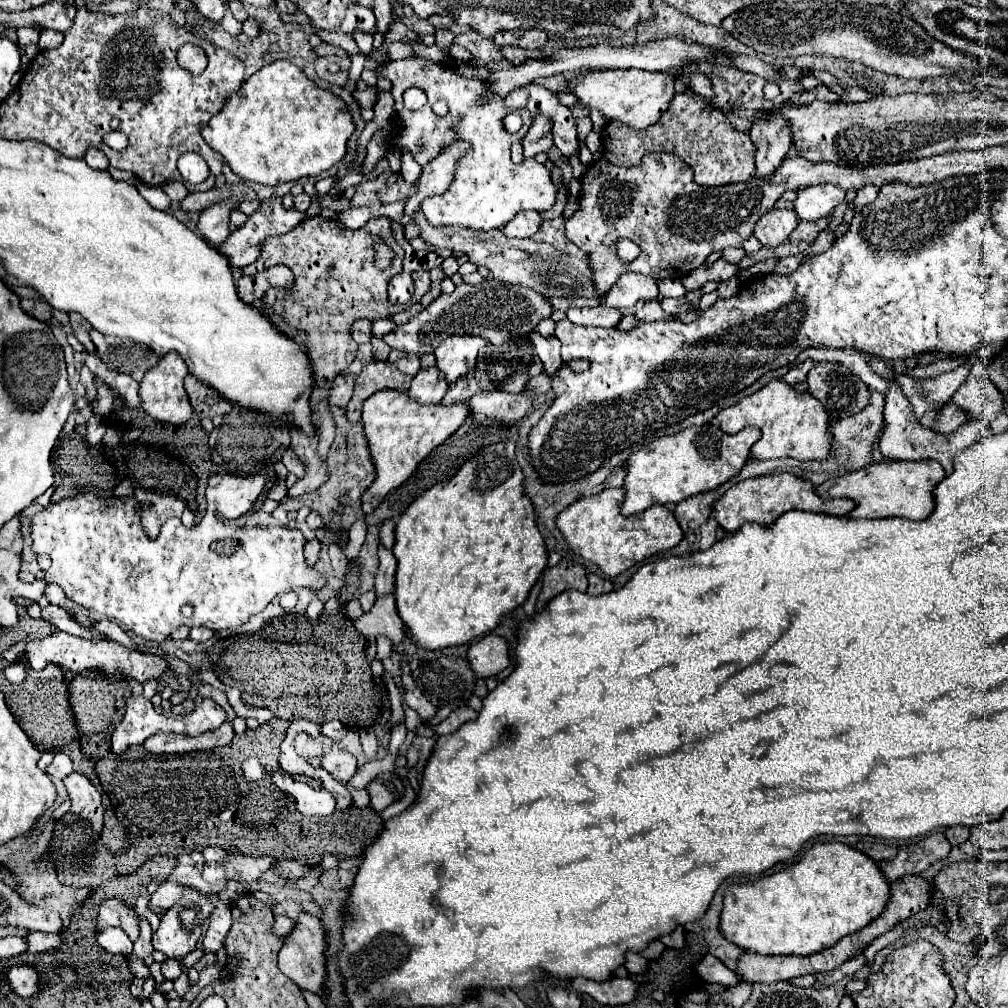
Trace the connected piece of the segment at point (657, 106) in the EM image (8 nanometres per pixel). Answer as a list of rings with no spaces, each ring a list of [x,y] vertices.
[[[591,70],[571,78],[567,88],[587,108],[595,108],[609,120],[619,120],[641,130],[655,124],[667,110],[667,104],[675,96],[675,76],[647,70]]]

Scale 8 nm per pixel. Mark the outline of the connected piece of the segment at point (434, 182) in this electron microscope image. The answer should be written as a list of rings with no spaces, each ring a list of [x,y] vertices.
[[[457,142],[451,148],[447,148],[443,154],[439,154],[435,160],[431,160],[427,166],[423,166],[423,172],[417,180],[417,192],[405,204],[405,216],[409,216],[413,210],[417,210],[419,204],[423,202],[423,198],[447,192],[447,188],[453,180],[453,174],[455,174],[455,164],[457,164],[459,156],[463,156],[467,150],[469,150],[469,146],[465,142],[463,144]]]

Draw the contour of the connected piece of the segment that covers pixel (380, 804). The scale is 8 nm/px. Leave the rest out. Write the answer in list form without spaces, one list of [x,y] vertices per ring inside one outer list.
[[[379,776],[375,782],[371,782],[367,786],[367,792],[371,796],[371,808],[375,812],[383,812],[395,800],[395,792],[389,790],[387,786],[383,786],[383,780],[387,780],[387,778],[385,776]]]

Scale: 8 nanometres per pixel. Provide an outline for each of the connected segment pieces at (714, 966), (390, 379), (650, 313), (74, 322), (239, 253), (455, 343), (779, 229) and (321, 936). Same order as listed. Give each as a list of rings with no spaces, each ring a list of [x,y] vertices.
[[[707,954],[699,966],[697,966],[697,972],[699,976],[705,980],[705,982],[715,982],[715,984],[723,984],[723,986],[737,986],[741,980],[739,976],[729,970],[719,958],[715,958],[713,954]]]
[[[371,360],[355,380],[355,394],[345,410],[347,420],[353,424],[361,420],[361,406],[371,394],[375,394],[379,390],[405,392],[405,390],[409,390],[409,382],[411,382],[411,376],[399,372],[397,368],[393,368],[393,364],[381,362],[381,360]]]
[[[651,300],[651,302],[647,302],[647,304],[645,304],[641,310],[637,310],[637,312],[635,312],[635,318],[637,318],[637,322],[639,322],[639,324],[645,324],[645,322],[669,320],[671,316],[669,316],[669,314],[663,314],[659,308],[661,308],[661,306],[657,304],[657,300]]]
[[[69,312],[69,324],[73,328],[73,336],[83,344],[83,348],[87,352],[91,352],[93,350],[93,344],[89,338],[91,324],[87,324],[87,320],[83,320],[83,316],[79,316],[79,312]]]
[[[273,196],[273,198],[265,200],[265,202],[261,202],[261,206],[257,208],[257,212],[253,212],[241,228],[233,230],[233,232],[227,236],[227,240],[217,248],[217,252],[223,254],[233,268],[243,268],[243,266],[247,266],[247,264],[253,264],[253,262],[259,258],[259,250],[261,250],[261,244],[265,242],[265,238],[269,238],[269,236],[279,236],[279,234],[287,234],[291,228],[295,228],[295,226],[297,226],[301,220],[305,220],[305,218],[307,218],[305,212],[297,212],[295,208],[289,208],[289,210],[287,210],[287,208],[283,208],[281,198]]]
[[[447,336],[443,344],[435,350],[437,370],[443,374],[447,384],[455,384],[455,380],[469,376],[477,364],[479,348],[487,346],[487,342],[479,336]]]
[[[771,208],[765,216],[757,220],[753,236],[765,248],[775,248],[789,238],[789,234],[797,228],[797,224],[799,224],[799,218],[795,216],[795,210]]]
[[[301,914],[299,916],[299,924],[295,926],[295,930],[285,938],[285,946],[279,952],[279,970],[293,980],[301,990],[309,990],[321,998],[325,998],[325,982],[327,982],[327,958],[325,958],[325,950],[327,950],[327,940],[325,940],[325,926],[319,918],[309,916],[309,914]]]

